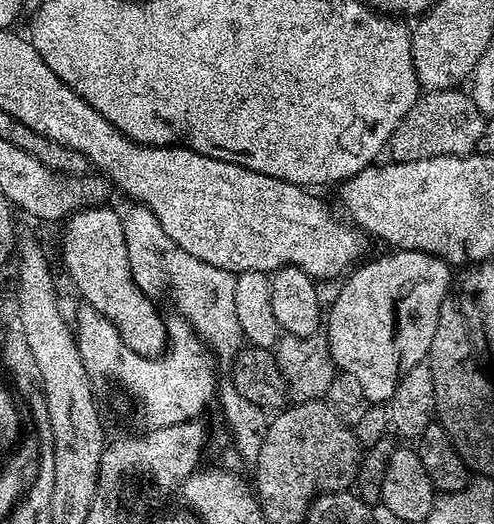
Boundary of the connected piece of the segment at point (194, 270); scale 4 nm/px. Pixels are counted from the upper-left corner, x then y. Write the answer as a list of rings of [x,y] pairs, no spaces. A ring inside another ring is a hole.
[[[134,206],[130,213],[125,213],[122,225],[130,255],[130,269],[137,284],[143,290],[150,290],[153,284],[158,288],[167,284],[178,303],[177,311],[185,316],[200,339],[209,345],[213,355],[218,358],[233,357],[244,344],[240,318],[236,318],[235,273],[220,270],[200,258],[192,258],[192,254],[179,248],[172,238],[168,238],[168,234],[164,234],[152,210]]]

